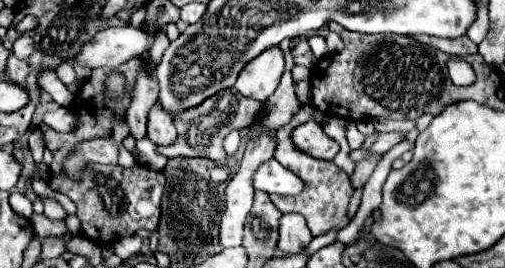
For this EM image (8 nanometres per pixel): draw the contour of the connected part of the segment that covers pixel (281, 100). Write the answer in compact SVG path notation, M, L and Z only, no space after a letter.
M288 38L280 44L286 62L283 78L281 78L281 84L277 86L277 90L273 92L273 96L265 102L265 106L267 106L265 118L261 118L261 122L257 126L251 126L255 132L277 130L277 128L285 126L293 118L293 114L301 108L301 104L295 96L295 88L293 88L291 71L295 63L291 54L291 42L292 39Z

